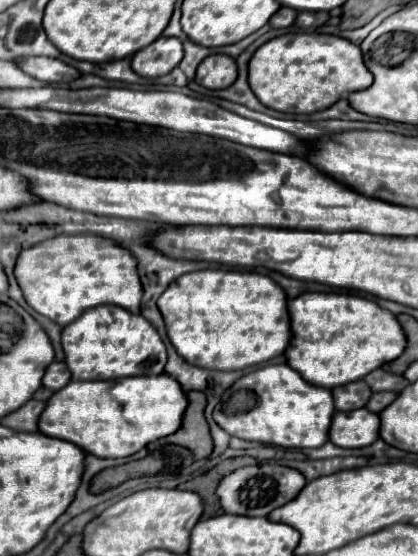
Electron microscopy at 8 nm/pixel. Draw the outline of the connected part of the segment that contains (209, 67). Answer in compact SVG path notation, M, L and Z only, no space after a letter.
M211 54L197 68L195 82L205 88L219 90L231 86L235 78L237 78L237 62L227 54Z

